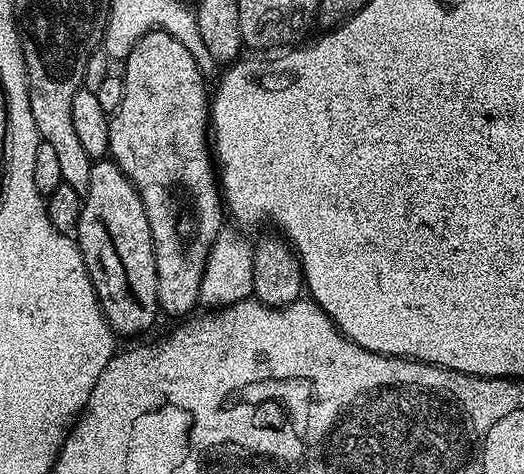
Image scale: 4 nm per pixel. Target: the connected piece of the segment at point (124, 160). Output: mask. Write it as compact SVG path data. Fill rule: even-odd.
M150 31L126 54L124 60L124 97L110 115L109 158L132 181L142 196L144 213L150 218L156 257L156 285L158 306L170 315L191 314L190 307L199 306L199 276L204 273L206 255L214 239L216 229L223 226L224 200L216 193L216 163L208 154L208 87L198 76L200 64L190 58L188 49L176 37L165 31ZM183 187L190 203L194 206L194 236L185 243L178 228L178 203L174 191Z

